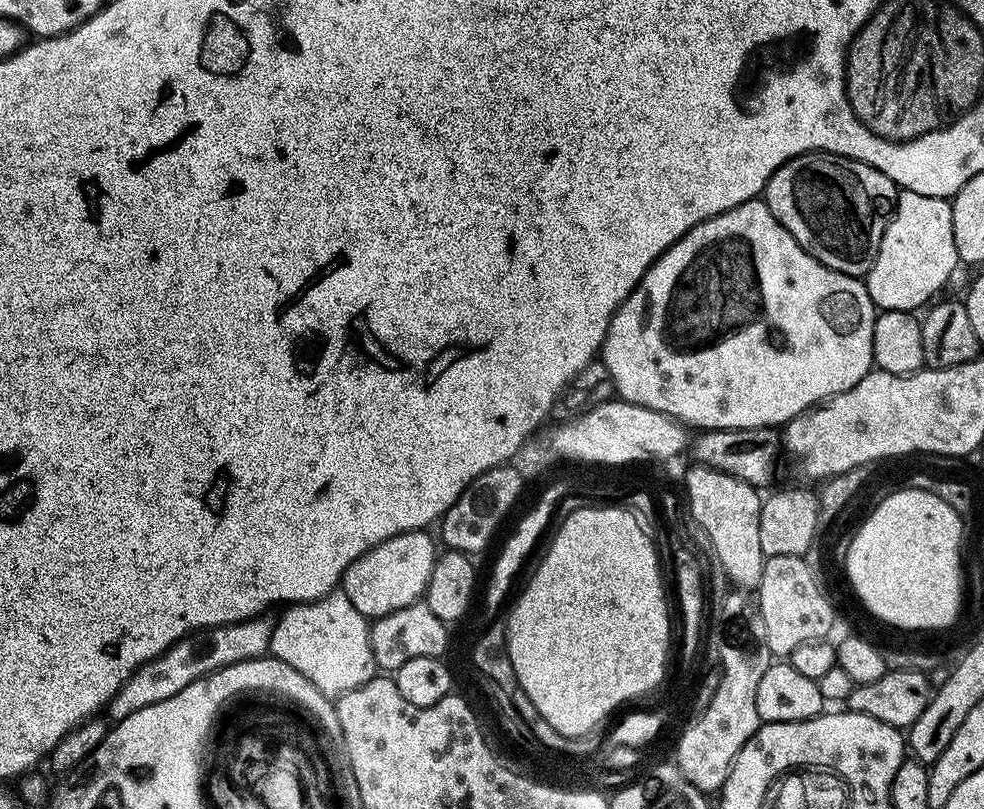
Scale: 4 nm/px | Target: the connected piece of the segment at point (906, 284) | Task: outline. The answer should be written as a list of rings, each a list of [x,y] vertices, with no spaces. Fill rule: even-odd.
[[[897,191],[896,210],[882,234],[878,258],[866,277],[872,303],[880,310],[915,313],[916,308],[923,309],[929,303],[927,300],[935,292],[943,290],[956,264],[951,203],[942,196]]]

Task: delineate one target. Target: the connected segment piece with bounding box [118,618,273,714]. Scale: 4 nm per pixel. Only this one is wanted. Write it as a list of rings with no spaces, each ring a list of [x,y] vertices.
[[[253,618],[237,624],[223,624],[217,628],[201,628],[190,636],[184,636],[162,655],[146,662],[120,687],[118,705],[120,704],[121,713],[137,712],[154,702],[166,702],[166,698],[174,698],[178,690],[190,686],[190,682],[200,680],[220,668],[243,660],[261,659],[268,652],[273,625],[271,619],[264,619],[268,618]]]

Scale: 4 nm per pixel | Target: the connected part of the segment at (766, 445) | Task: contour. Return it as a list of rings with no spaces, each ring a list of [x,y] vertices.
[[[775,427],[771,428],[717,428],[704,430],[691,441],[690,456],[702,468],[713,468],[730,474],[753,486],[768,484],[776,472],[776,463],[782,456],[782,436]]]

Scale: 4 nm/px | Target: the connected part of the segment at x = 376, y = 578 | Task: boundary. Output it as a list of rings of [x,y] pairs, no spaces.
[[[428,530],[403,532],[394,538],[386,538],[386,542],[350,562],[344,572],[342,590],[346,598],[354,602],[354,610],[369,618],[385,616],[402,606],[417,603],[425,595],[438,557],[437,541],[434,536],[432,541],[430,533]]]

